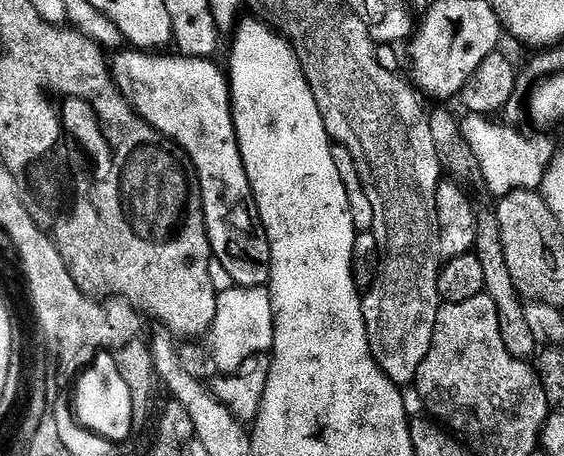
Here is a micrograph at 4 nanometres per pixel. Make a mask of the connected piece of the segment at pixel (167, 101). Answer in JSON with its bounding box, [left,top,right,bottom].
[112,50,255,236]

